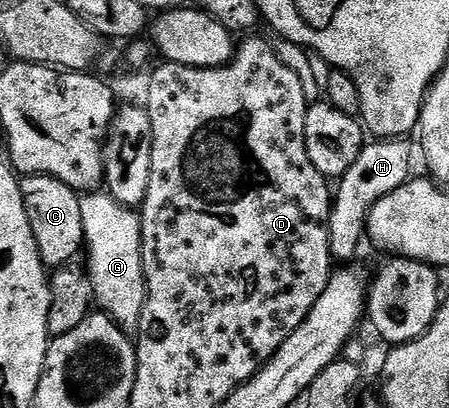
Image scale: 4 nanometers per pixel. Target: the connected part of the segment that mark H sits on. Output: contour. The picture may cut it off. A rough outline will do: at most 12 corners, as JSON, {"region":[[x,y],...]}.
{"region":[[401,137],[365,143],[331,203],[331,257],[349,263],[372,205],[411,179]]}

